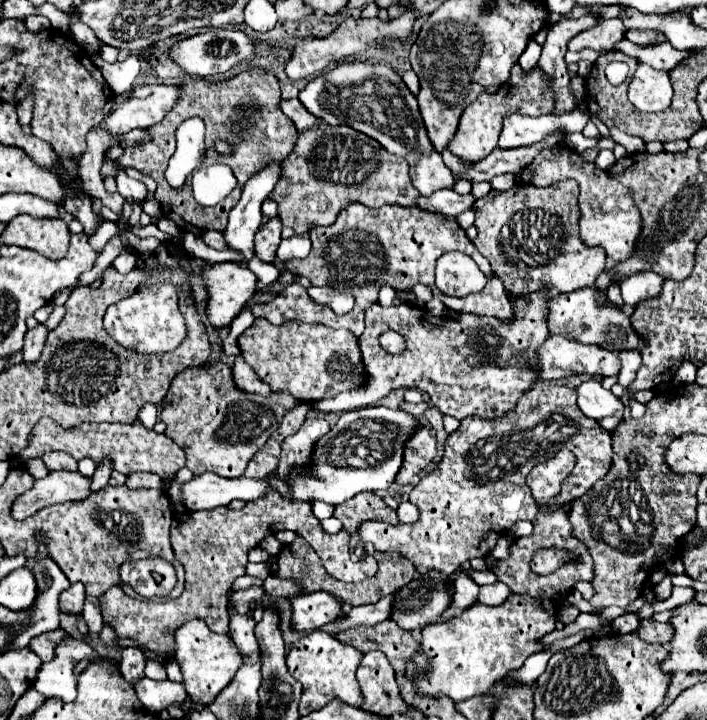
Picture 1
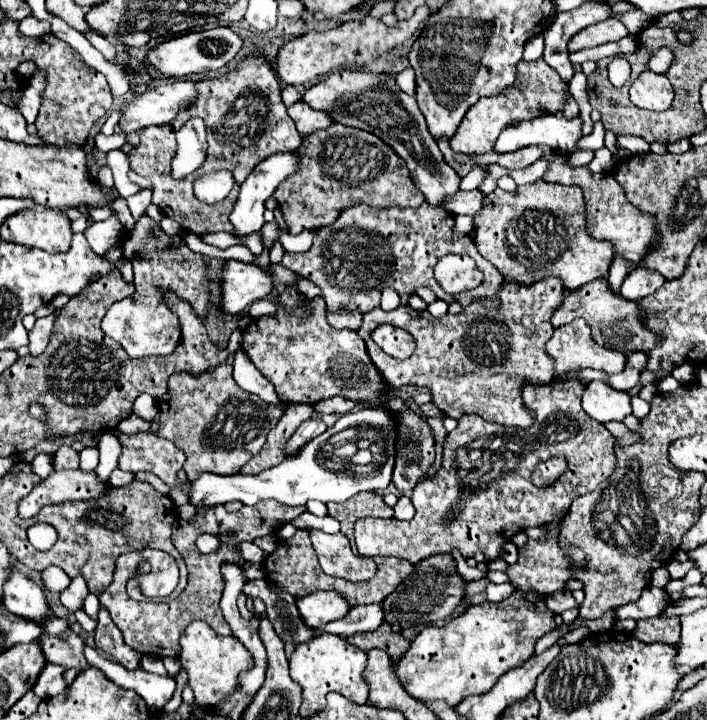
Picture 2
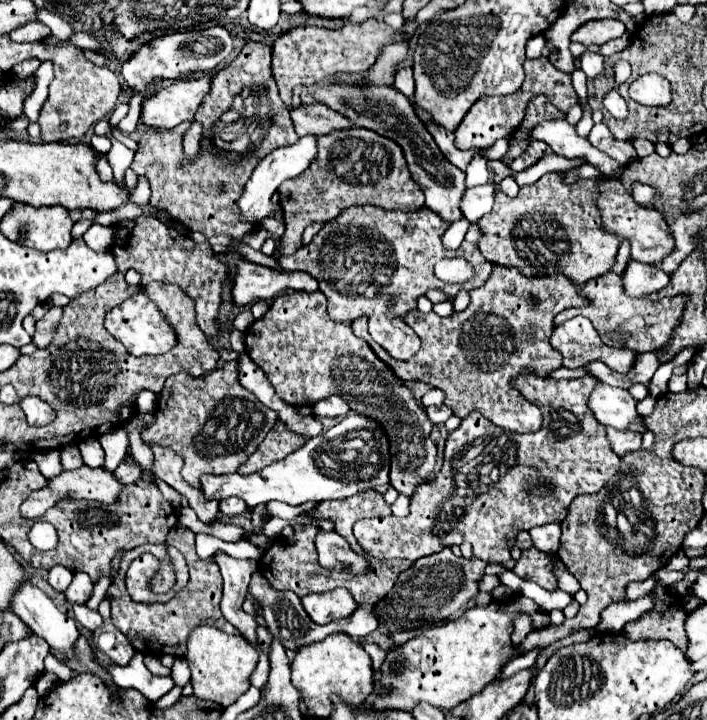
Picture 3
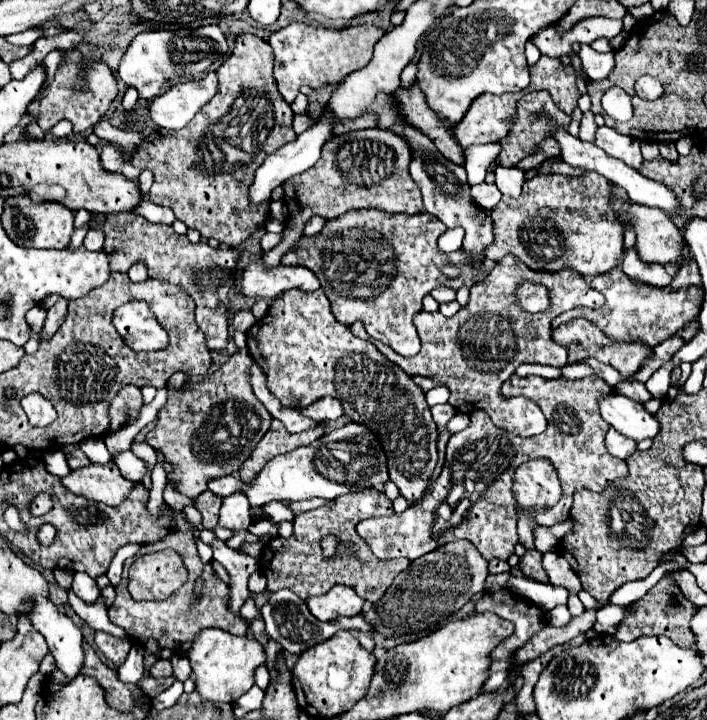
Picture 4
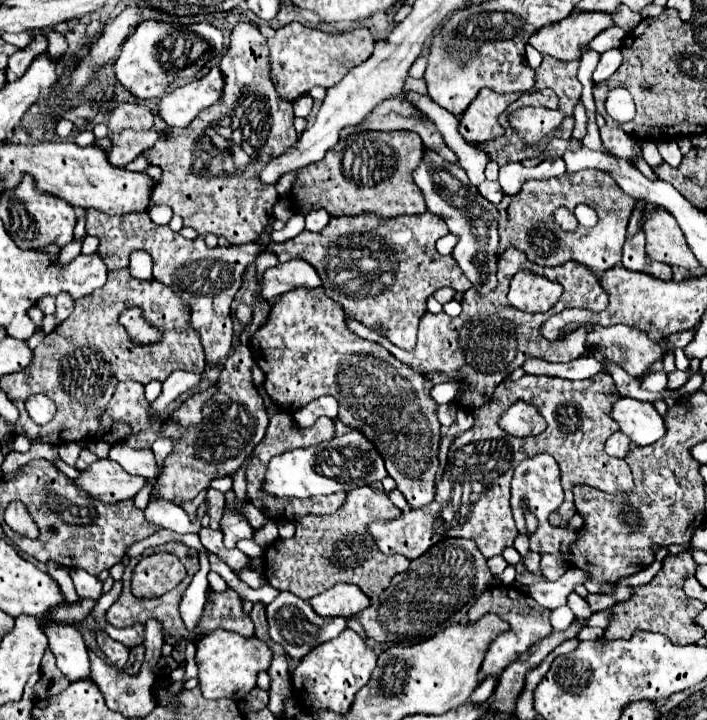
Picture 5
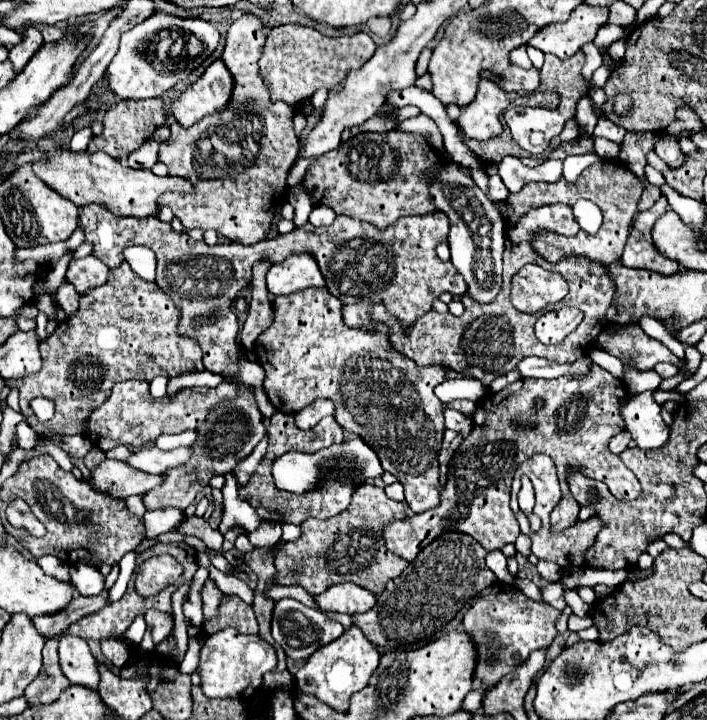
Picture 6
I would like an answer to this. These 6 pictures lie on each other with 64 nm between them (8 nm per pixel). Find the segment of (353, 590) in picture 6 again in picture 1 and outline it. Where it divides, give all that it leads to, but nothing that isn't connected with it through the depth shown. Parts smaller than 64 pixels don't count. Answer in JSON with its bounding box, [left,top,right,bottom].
[292,592,342,632]

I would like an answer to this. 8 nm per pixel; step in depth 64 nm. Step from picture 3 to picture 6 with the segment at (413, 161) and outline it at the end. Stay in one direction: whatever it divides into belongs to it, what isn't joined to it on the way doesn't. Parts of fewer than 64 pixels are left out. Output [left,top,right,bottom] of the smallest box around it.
[432,164,504,302]

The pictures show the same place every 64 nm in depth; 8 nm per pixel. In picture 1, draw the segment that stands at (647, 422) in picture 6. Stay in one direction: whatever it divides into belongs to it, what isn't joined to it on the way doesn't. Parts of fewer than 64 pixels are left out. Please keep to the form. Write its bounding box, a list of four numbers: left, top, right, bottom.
[576,380,626,420]

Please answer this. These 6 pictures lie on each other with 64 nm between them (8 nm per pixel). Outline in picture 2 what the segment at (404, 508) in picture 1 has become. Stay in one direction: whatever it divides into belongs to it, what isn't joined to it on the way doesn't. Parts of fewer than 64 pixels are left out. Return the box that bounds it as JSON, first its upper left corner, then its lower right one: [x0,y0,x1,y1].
[394,496,414,520]

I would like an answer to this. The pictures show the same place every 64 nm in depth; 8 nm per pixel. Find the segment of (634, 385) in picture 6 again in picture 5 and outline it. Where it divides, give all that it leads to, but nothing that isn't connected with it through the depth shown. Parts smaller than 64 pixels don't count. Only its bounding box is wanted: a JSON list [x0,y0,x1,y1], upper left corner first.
[640,372,666,392]

